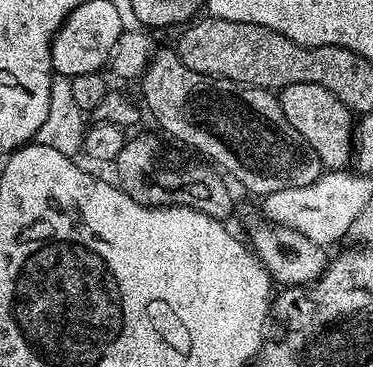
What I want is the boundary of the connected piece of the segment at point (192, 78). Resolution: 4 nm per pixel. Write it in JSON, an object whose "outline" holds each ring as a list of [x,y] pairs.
{"outline":[[[156,48],[148,63],[139,89],[143,92],[142,104],[151,112],[151,117],[167,133],[172,133],[183,145],[204,153],[212,166],[218,167],[228,178],[236,177],[251,193],[266,195],[273,191],[285,191],[285,187],[305,187],[313,183],[325,171],[325,166],[309,147],[309,143],[285,119],[278,96],[270,89],[254,89],[251,85],[238,85],[224,77],[210,77],[185,67],[174,48]]]}

